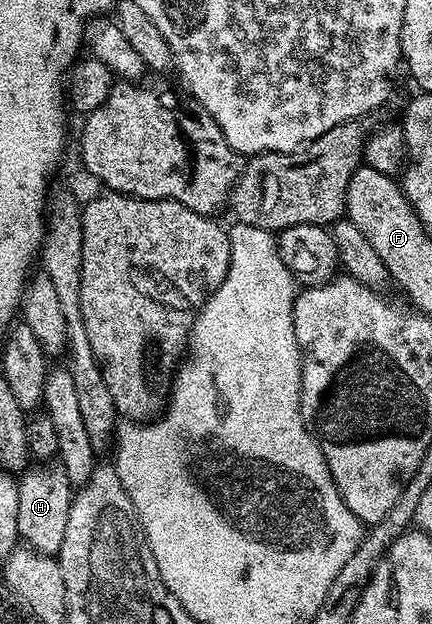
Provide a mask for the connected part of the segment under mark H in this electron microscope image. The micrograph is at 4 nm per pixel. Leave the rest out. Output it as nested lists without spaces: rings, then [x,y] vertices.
[[[35,465],[22,472],[18,481],[17,529],[20,540],[32,551],[52,557],[58,556],[61,541],[65,541],[65,524],[69,521],[73,498],[73,485],[65,469],[61,465]]]

